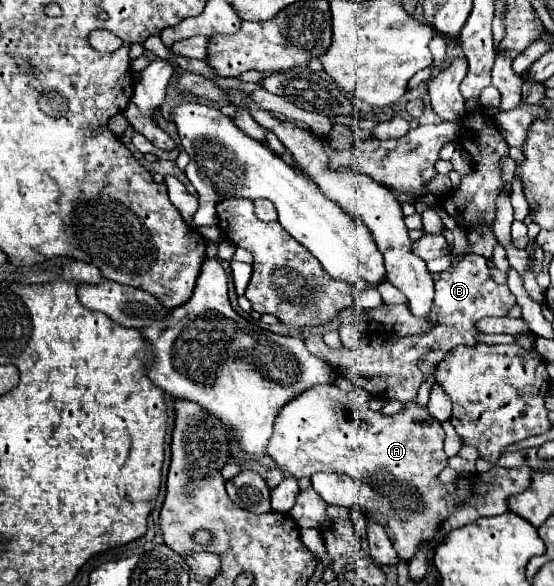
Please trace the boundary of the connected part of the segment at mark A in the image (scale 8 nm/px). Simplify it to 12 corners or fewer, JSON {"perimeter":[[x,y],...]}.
{"perimeter":[[320,384],[278,414],[282,472],[358,480],[410,562],[504,514],[528,466],[444,486],[442,426],[416,402]]}

